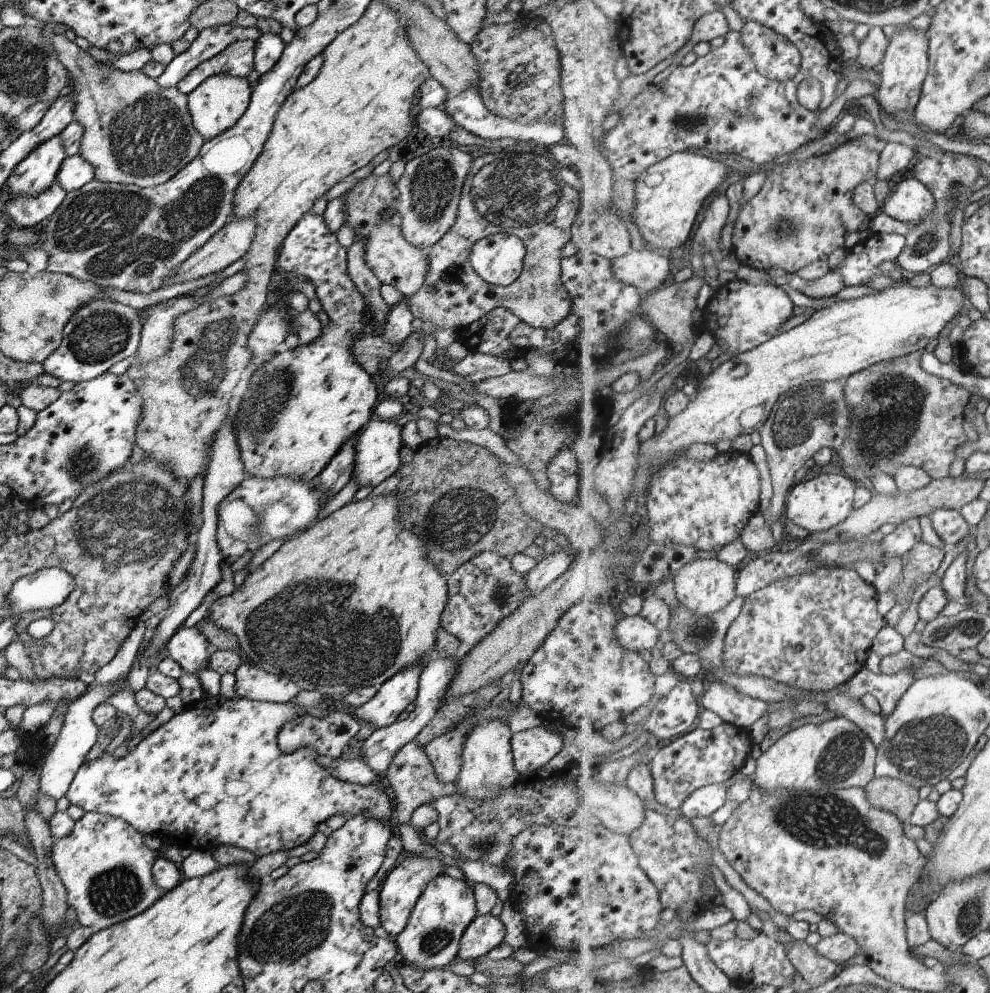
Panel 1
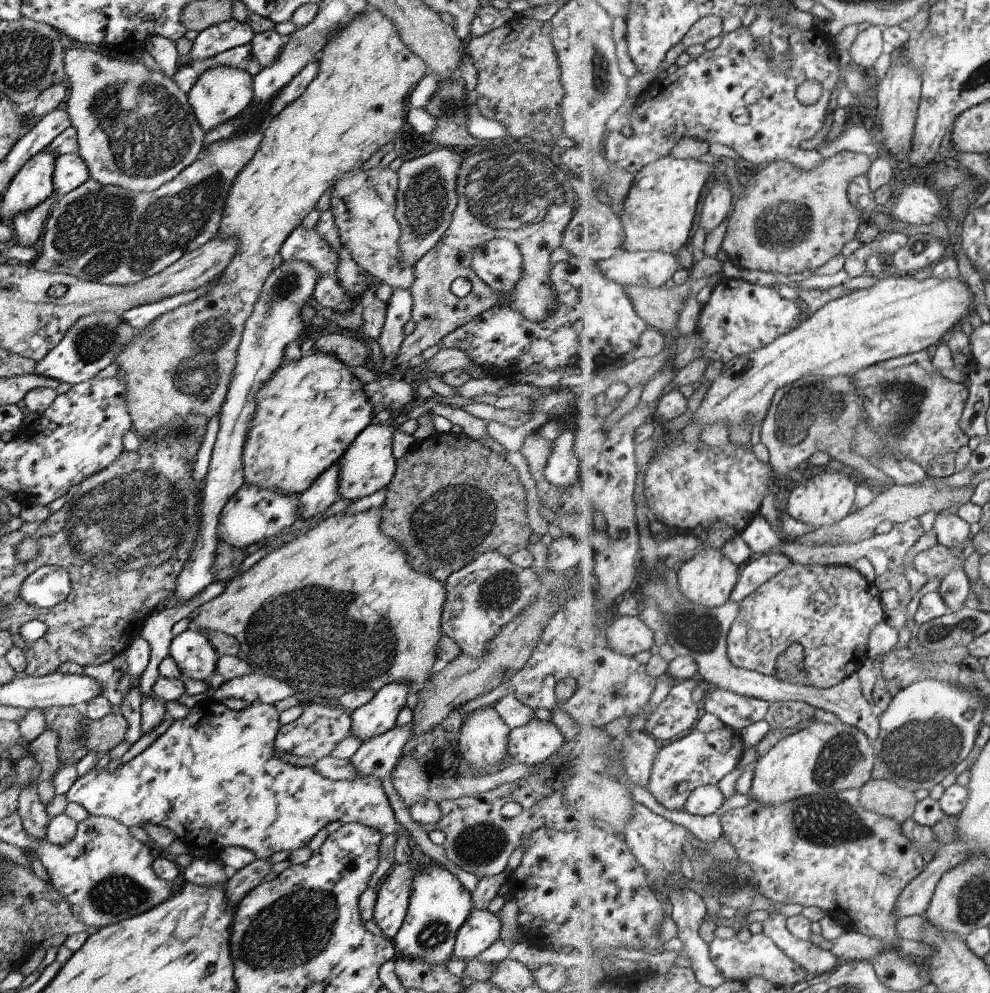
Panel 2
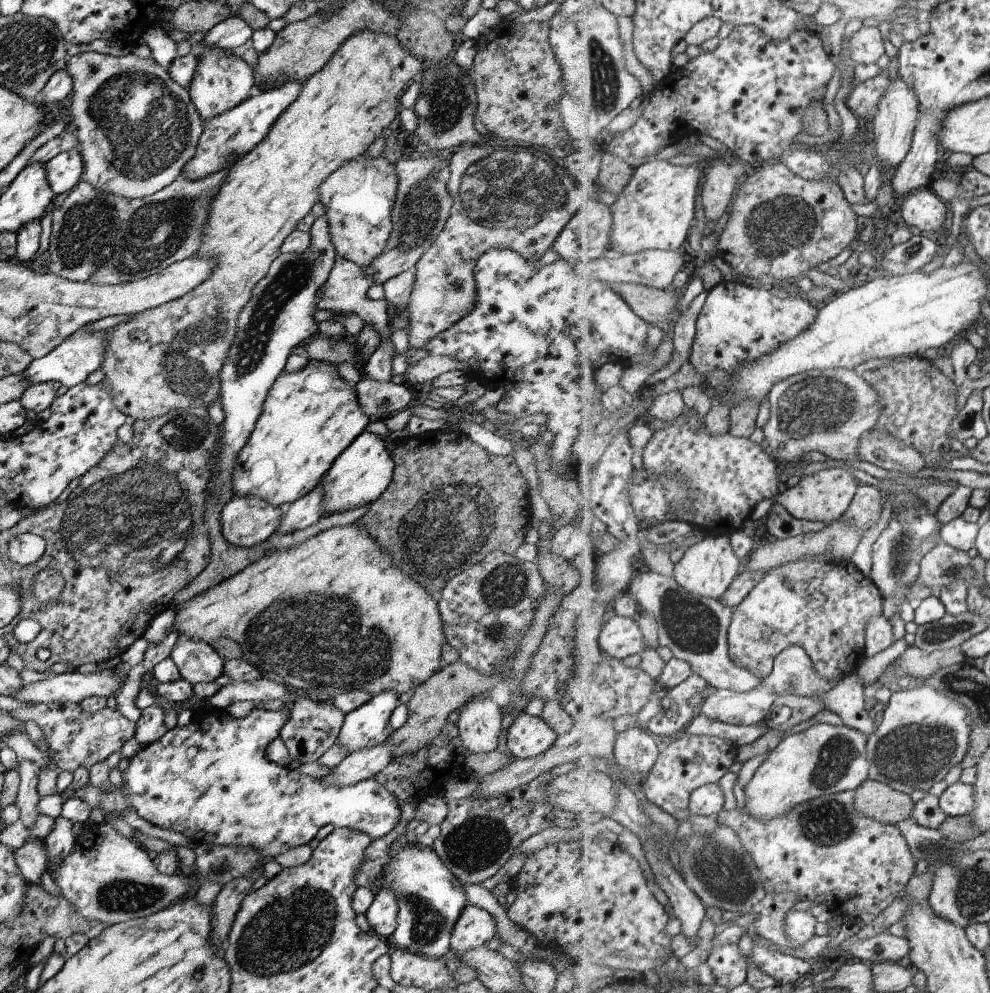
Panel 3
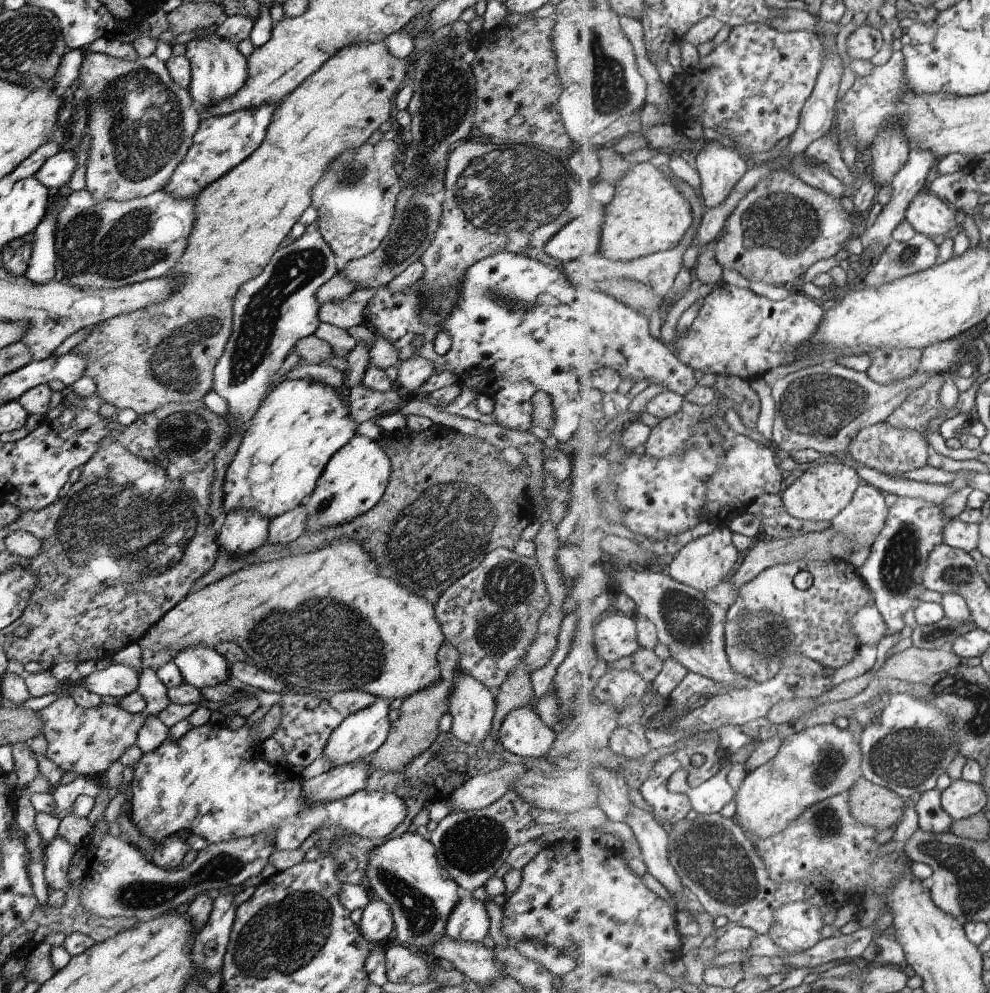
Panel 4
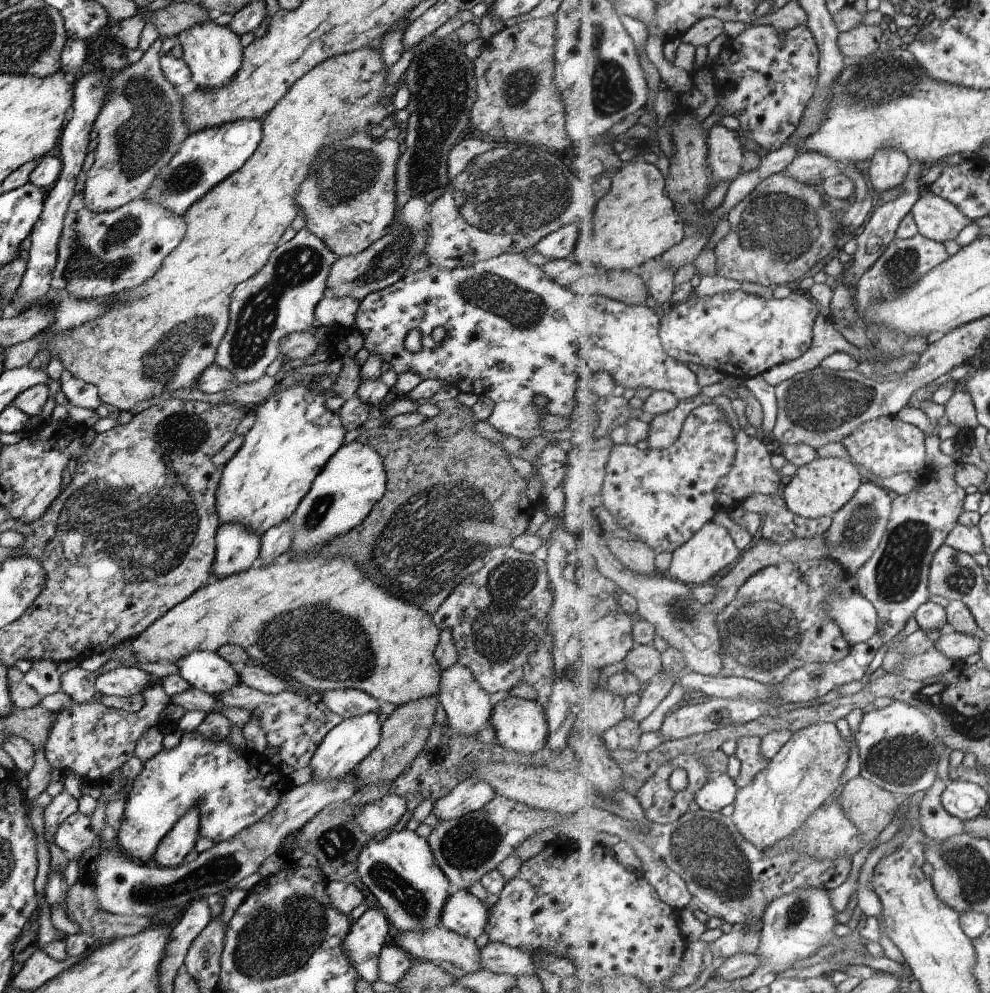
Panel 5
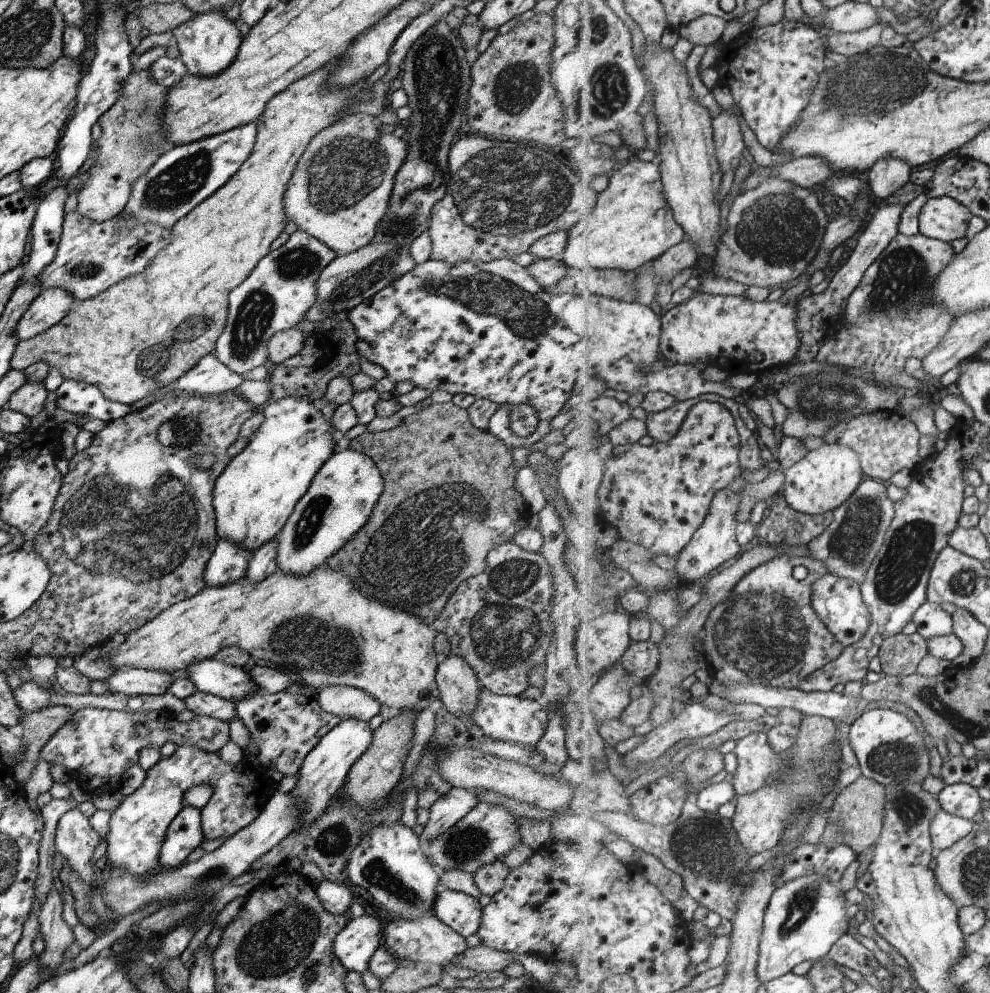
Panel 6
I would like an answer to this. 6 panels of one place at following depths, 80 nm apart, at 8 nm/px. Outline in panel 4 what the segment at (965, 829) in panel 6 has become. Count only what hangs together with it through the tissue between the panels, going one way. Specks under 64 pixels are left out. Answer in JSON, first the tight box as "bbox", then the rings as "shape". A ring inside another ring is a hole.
{"bbox":[914,788,954,835],"shape":[[[931,788],[919,795],[914,805],[917,813],[917,828],[931,835],[951,833],[954,818],[943,808],[942,792]]]}

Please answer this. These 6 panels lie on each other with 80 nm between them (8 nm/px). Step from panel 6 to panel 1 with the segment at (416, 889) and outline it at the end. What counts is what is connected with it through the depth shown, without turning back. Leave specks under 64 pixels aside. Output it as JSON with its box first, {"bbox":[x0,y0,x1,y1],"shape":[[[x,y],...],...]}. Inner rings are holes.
{"bbox":[391,873,476,970],"shape":[[[445,873],[434,876],[423,887],[403,930],[391,937],[398,950],[399,963],[407,963],[417,970],[429,970],[447,967],[456,958],[461,933],[476,915],[471,889],[463,879],[451,878]]]}

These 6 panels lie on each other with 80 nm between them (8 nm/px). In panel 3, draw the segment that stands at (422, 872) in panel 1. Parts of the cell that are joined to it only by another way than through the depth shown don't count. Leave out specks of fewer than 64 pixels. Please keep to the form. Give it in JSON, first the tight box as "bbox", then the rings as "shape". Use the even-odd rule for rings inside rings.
{"bbox":[364,882,397,939],"shape":[[[386,882],[364,912],[370,932],[381,939],[387,939],[395,930],[397,911],[396,897]]]}

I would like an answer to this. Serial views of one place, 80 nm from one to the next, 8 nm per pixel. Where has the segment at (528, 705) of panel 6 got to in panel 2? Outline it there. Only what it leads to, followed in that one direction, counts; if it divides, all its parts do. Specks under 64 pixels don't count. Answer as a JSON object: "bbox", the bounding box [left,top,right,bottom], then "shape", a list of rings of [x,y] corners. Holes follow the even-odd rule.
{"bbox":[506,718,564,767],"shape":[[[535,718],[508,732],[506,752],[514,764],[531,767],[559,750],[563,742],[564,738],[551,721]]]}

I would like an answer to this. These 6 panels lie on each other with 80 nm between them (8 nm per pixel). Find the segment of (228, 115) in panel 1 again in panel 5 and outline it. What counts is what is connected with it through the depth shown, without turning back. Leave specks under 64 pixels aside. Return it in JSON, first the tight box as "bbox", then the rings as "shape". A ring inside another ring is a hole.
{"bbox":[176,19,242,89],"shape":[[[213,19],[191,25],[176,34],[182,48],[181,59],[185,61],[191,73],[191,82],[196,87],[205,89],[219,88],[232,82],[240,67],[242,47],[237,36],[226,25],[219,25]]]}

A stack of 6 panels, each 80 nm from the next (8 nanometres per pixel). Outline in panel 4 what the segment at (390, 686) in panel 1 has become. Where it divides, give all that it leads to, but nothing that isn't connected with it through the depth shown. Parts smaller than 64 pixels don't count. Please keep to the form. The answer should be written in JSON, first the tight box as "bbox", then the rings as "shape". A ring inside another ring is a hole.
{"bbox":[321,698,390,769],"shape":[[[376,698],[375,702],[370,704],[367,708],[346,716],[331,731],[331,734],[327,737],[327,742],[321,751],[321,757],[329,760],[330,769],[352,763],[353,761],[365,759],[383,744],[390,725],[390,721],[387,720],[389,702],[390,701]]]}

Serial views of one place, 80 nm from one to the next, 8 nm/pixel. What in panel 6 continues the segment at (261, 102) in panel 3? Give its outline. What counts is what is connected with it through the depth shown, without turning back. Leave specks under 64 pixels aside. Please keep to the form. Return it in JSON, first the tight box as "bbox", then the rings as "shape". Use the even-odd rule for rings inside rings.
{"bbox":[120,123,255,229],"shape":[[[247,123],[163,151],[162,155],[132,182],[129,198],[120,210],[120,217],[139,223],[150,222],[169,229],[237,172],[251,152],[255,133],[255,123]]]}

